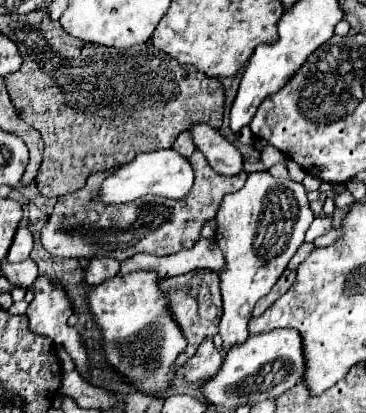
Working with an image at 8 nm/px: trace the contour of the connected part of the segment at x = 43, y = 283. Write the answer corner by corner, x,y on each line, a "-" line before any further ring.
40,274
36,278
36,282
30,286
30,290
34,292
34,300
26,312
26,316
30,318
30,330
36,332
36,334
42,334
42,336
48,336
52,338
54,342
60,342
66,346
66,352
74,358
76,362
76,370
82,374
82,378
88,378
88,358
86,358
86,348
82,344
82,340
78,340
78,332
74,328
68,326
68,318
74,314
74,308
72,308
72,300
68,298
66,294
66,288
54,280
54,278
48,278
44,274

